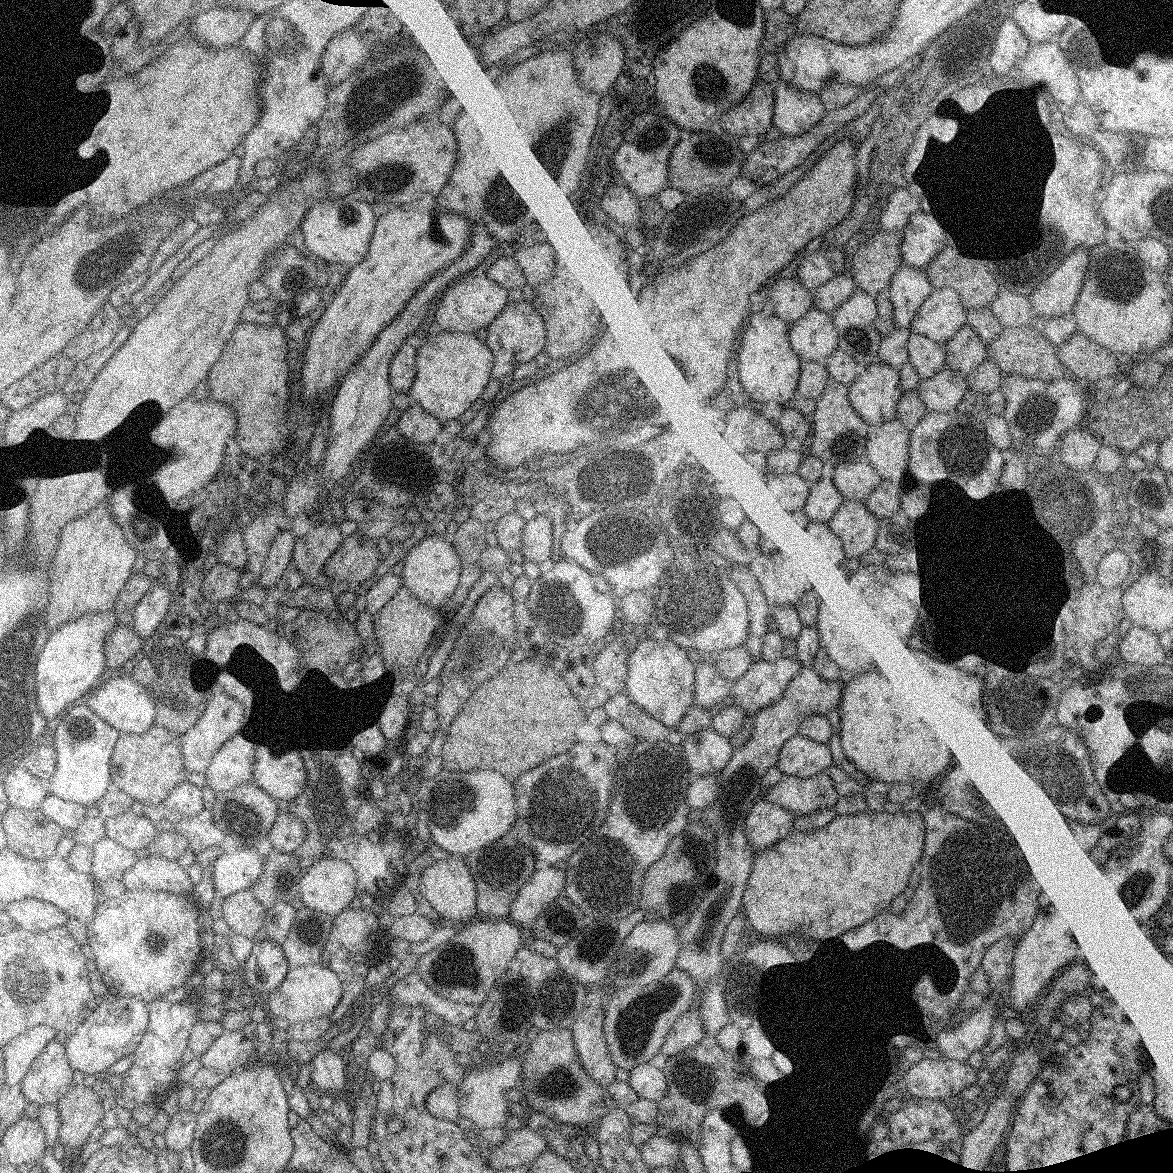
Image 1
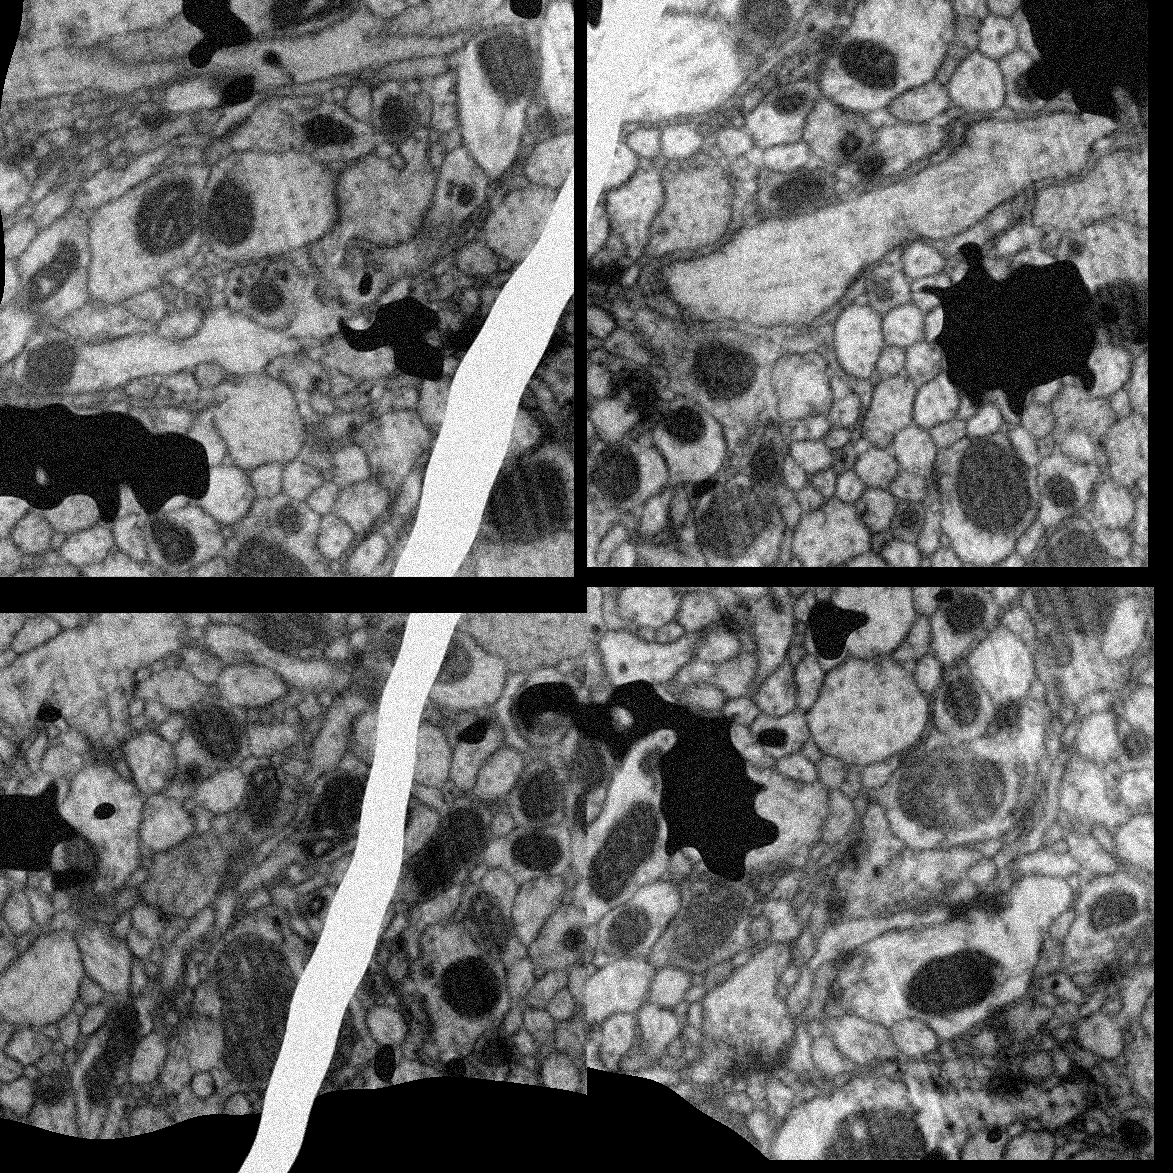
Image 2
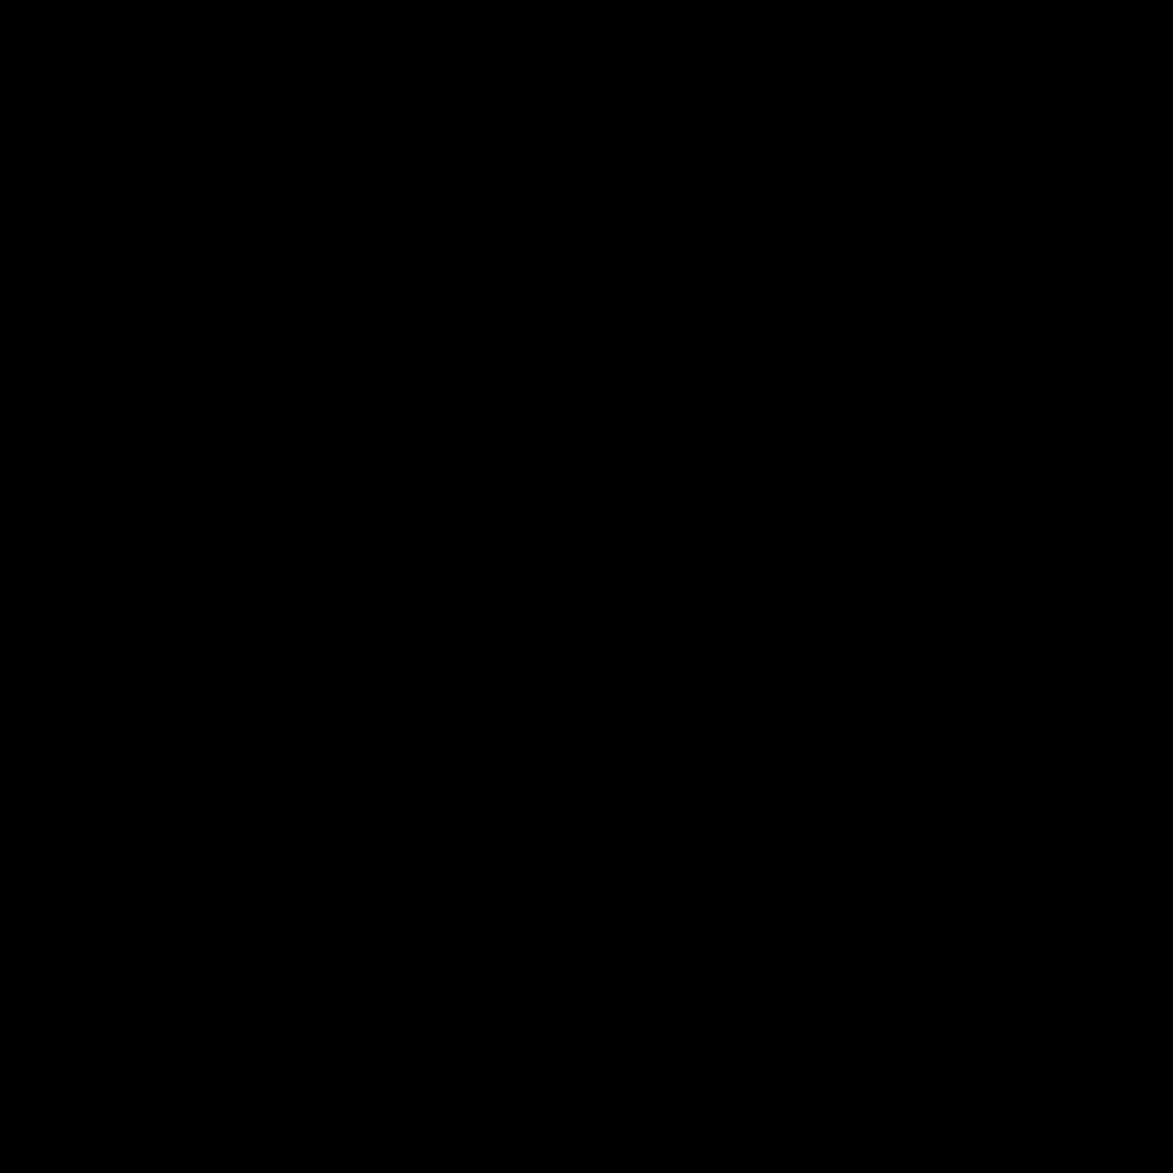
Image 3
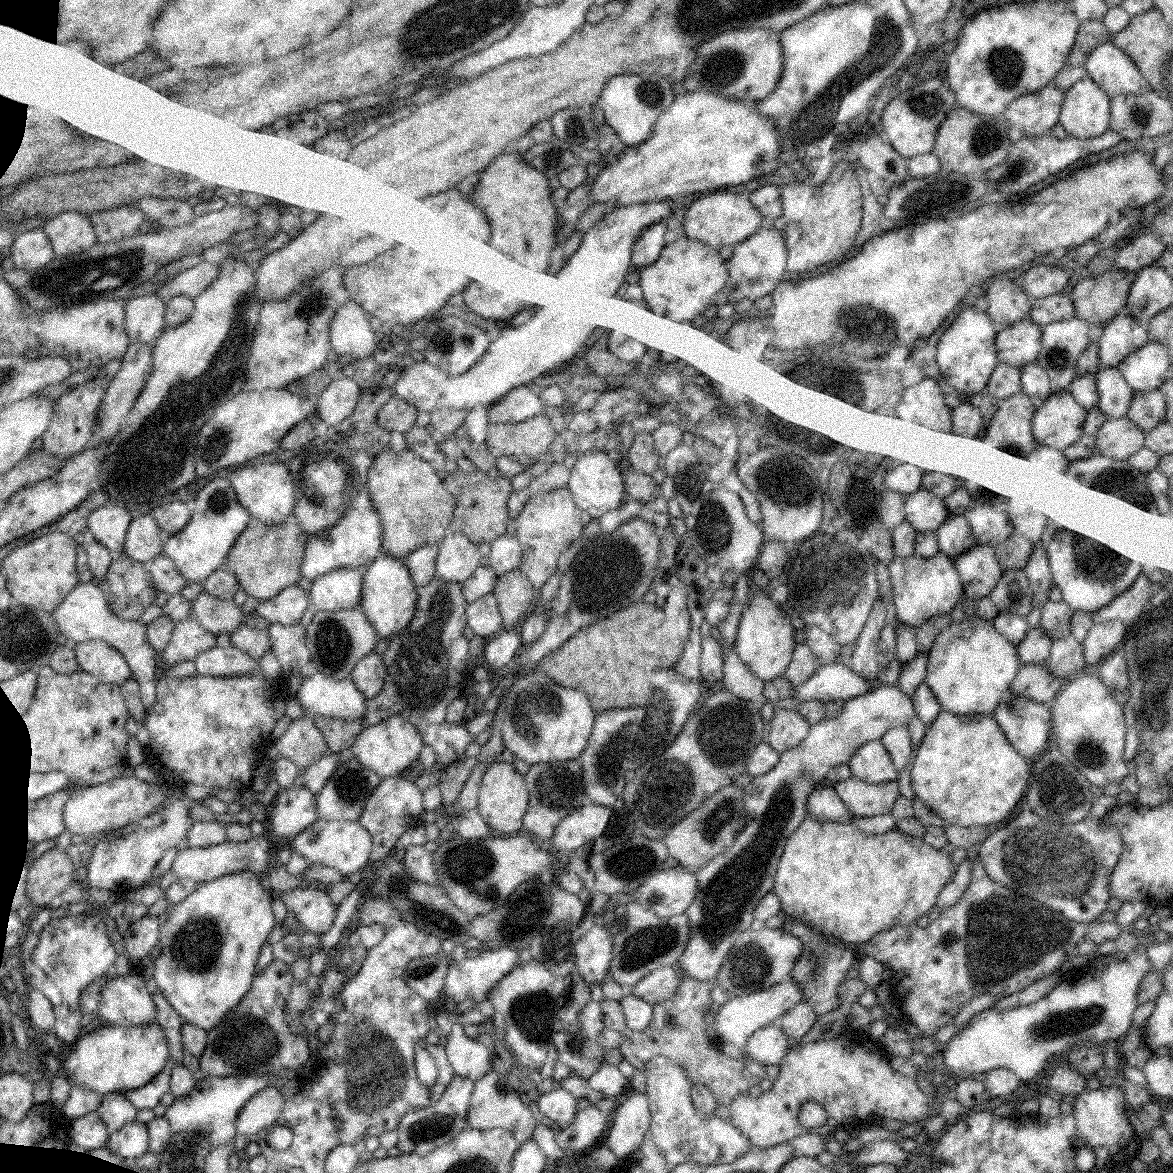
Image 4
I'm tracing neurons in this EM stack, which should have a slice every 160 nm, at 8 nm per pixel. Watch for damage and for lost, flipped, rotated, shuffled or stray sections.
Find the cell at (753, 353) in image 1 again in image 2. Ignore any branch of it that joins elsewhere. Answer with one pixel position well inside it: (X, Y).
(859, 341)

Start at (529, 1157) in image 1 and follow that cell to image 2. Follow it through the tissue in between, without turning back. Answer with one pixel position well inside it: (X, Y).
(390, 1027)

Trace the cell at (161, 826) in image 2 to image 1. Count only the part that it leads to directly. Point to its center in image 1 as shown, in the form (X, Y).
(329, 1071)

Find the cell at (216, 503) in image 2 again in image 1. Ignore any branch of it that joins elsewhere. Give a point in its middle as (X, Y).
(280, 771)

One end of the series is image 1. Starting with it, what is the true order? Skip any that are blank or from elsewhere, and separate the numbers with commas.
1, 4, 2

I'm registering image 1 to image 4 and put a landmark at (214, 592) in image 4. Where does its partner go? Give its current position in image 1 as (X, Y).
(109, 814)

